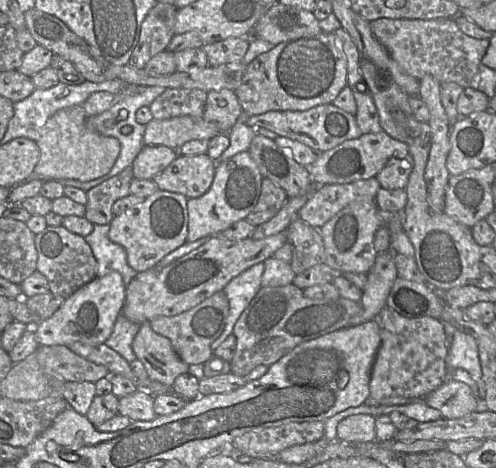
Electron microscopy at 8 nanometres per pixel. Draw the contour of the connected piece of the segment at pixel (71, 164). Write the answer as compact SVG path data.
M94 92L84 103L57 111L40 130L36 141L40 158L34 173L41 181L75 179L90 181L106 175L119 156L121 144L114 137L104 136L87 127L87 119L98 115L113 106L114 94Z

